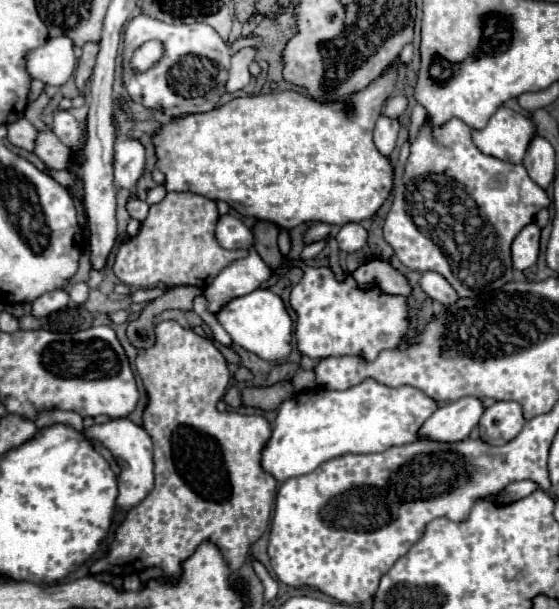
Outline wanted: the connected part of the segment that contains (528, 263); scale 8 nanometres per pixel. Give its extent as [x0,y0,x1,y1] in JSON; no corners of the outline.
[512,223,540,269]

